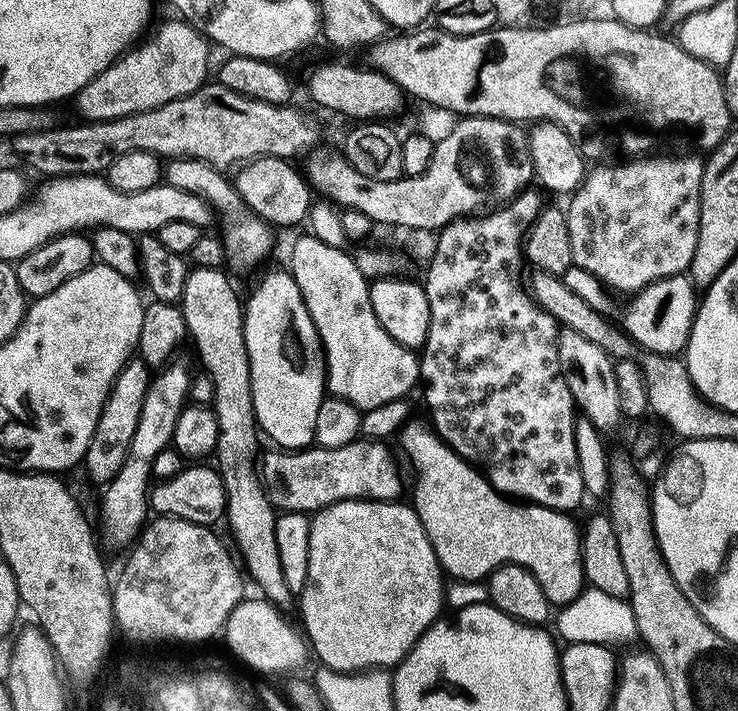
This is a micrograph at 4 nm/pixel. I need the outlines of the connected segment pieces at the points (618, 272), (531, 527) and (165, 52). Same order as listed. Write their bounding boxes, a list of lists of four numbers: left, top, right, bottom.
[[567,155,705,294],[414,438,586,606],[74,22,213,124]]

